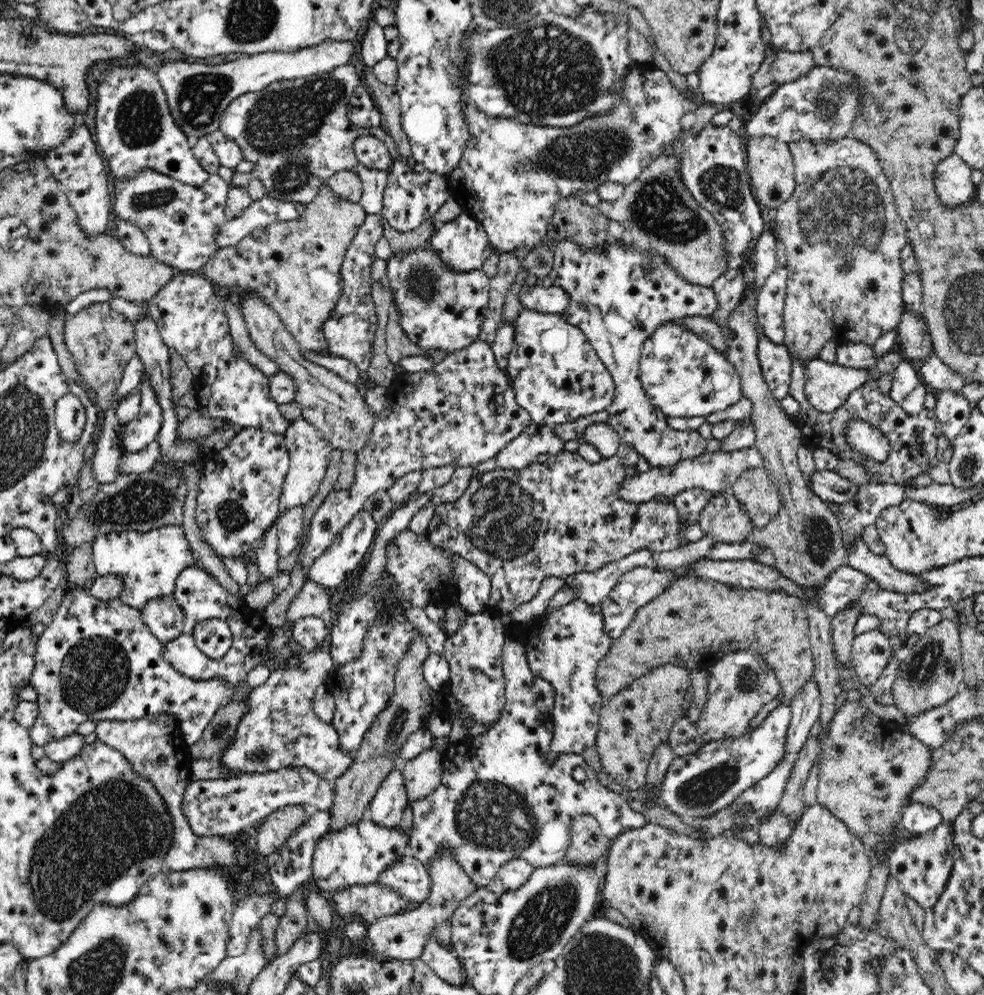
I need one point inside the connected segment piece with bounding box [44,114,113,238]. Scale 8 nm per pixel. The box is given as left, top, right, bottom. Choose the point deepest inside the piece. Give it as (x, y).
(77, 165)

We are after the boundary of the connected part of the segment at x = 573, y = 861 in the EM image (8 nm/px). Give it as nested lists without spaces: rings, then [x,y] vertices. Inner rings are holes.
[[[579,815],[571,824],[570,836],[566,854],[558,863],[578,868],[591,866],[603,878],[612,839],[606,837],[598,821],[591,815]]]

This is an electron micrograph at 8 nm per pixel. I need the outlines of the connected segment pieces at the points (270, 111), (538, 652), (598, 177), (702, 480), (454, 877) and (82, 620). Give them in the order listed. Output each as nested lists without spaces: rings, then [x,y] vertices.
[[[353,63],[334,68],[333,72],[309,78],[274,82],[270,87],[256,93],[247,93],[235,98],[226,108],[220,120],[219,130],[228,138],[236,141],[244,152],[245,160],[256,164],[253,174],[265,186],[265,195],[284,201],[301,202],[307,205],[318,192],[319,186],[326,183],[329,176],[341,170],[354,171],[360,175],[363,196],[359,202],[368,215],[380,214],[389,172],[364,167],[354,153],[354,141],[360,135],[376,135],[385,140],[394,158],[402,158],[400,148],[394,137],[384,127],[360,127],[352,124],[347,113],[347,104],[353,91],[363,82],[362,72]]]
[[[572,597],[561,607],[547,608],[541,615],[516,626],[521,628],[519,635],[508,639],[523,648],[535,678],[549,682],[554,689],[550,710],[554,738],[548,757],[551,759],[561,752],[579,753],[586,746],[594,746],[604,699],[596,686],[596,671],[599,660],[613,642],[606,635],[600,605]]]
[[[634,63],[630,73],[626,76],[625,93],[622,94],[622,98],[616,102],[614,110],[612,110],[608,116],[594,116],[594,118],[588,118],[588,120],[580,122],[578,126],[572,126],[572,128],[556,128],[552,126],[543,127],[532,124],[527,125],[512,117],[492,118],[474,106],[474,104],[470,103],[470,105],[464,106],[466,121],[468,121],[468,127],[470,127],[470,140],[468,140],[469,146],[466,148],[466,151],[462,156],[460,165],[454,168],[452,172],[445,175],[446,182],[448,182],[448,190],[450,191],[450,194],[458,200],[462,210],[467,212],[467,214],[478,217],[478,222],[484,225],[484,229],[486,229],[486,232],[488,233],[488,238],[494,245],[493,248],[498,249],[502,253],[512,253],[512,255],[518,257],[518,260],[520,260],[530,249],[533,249],[545,238],[549,218],[552,216],[555,206],[561,198],[567,197],[568,195],[572,196],[573,190],[576,189],[580,189],[580,191],[595,190],[598,184],[606,181],[614,181],[625,187],[631,182],[634,182],[650,163],[662,155],[662,153],[660,153],[662,146],[664,146],[664,144],[672,144],[678,132],[683,130],[681,128],[680,119],[688,112],[695,113],[701,103],[703,103],[701,100],[693,100],[690,96],[686,96],[686,94],[682,93],[682,90],[678,90],[662,70],[659,70],[655,66],[651,66],[650,63]]]
[[[755,444],[731,451],[710,452],[707,450],[696,460],[688,458],[678,462],[672,466],[672,470],[649,468],[645,472],[626,475],[619,484],[618,497],[628,504],[648,503],[654,500],[658,494],[672,498],[674,494],[680,494],[686,488],[695,489],[696,487],[720,494],[728,492],[742,472],[760,467],[764,467],[764,459]]]
[[[444,850],[440,860],[432,860],[427,865],[428,873],[432,877],[432,892],[430,898],[420,902],[417,909],[396,916],[384,916],[367,926],[368,947],[373,960],[388,962],[388,960],[420,959],[428,942],[432,940],[436,927],[449,922],[462,900],[478,890],[462,867],[453,861],[454,859],[451,850]]]
[[[78,588],[66,592],[58,612],[51,624],[40,635],[36,646],[36,668],[29,685],[38,690],[40,716],[29,729],[29,735],[36,746],[46,746],[76,733],[77,726],[85,720],[138,720],[142,716],[169,712],[181,721],[181,731],[186,744],[194,744],[215,712],[232,700],[244,701],[251,687],[247,684],[233,690],[223,680],[192,680],[178,671],[164,655],[163,643],[150,631],[142,619],[142,611],[124,603],[120,597],[110,600],[98,599],[88,592],[88,588]]]

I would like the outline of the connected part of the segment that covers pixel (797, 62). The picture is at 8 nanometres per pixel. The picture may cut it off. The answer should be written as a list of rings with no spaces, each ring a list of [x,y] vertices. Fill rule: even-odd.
[[[774,50],[774,53],[776,58],[772,65],[772,72],[774,82],[778,85],[795,82],[813,72],[817,66],[810,51],[790,53]]]

